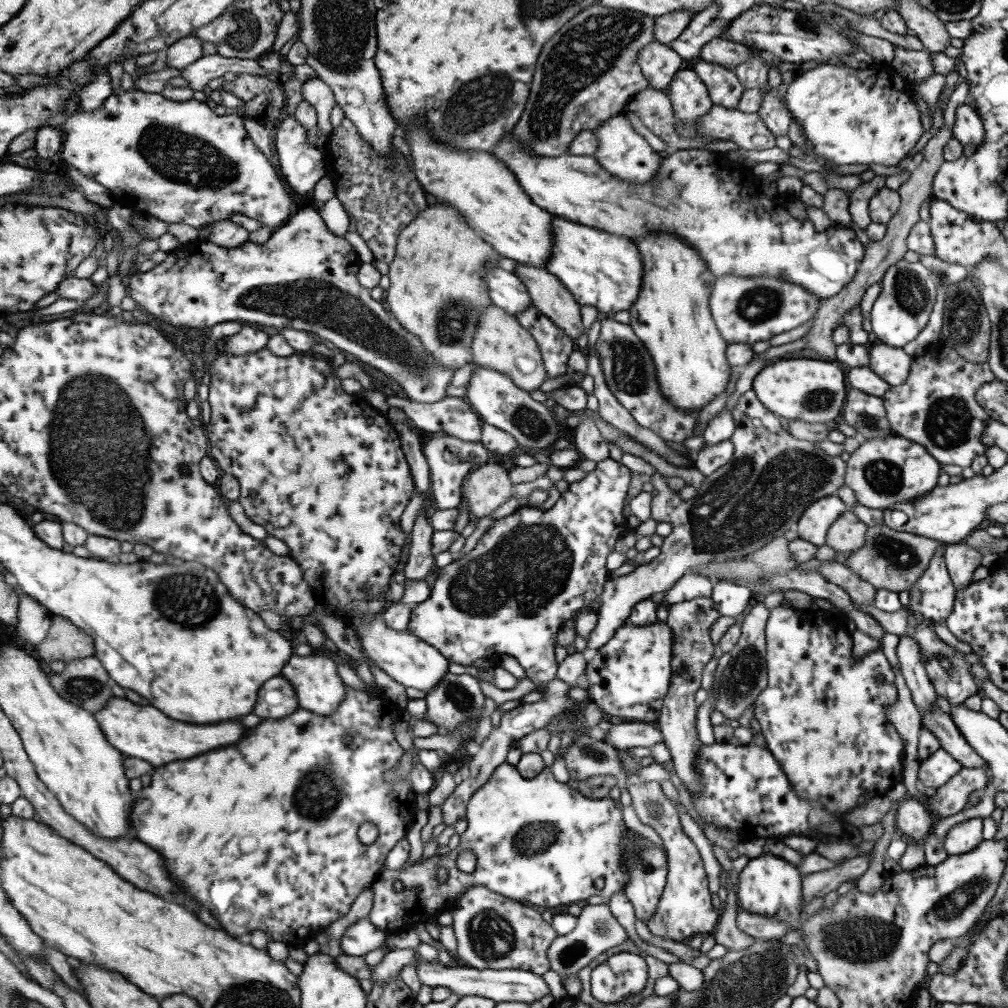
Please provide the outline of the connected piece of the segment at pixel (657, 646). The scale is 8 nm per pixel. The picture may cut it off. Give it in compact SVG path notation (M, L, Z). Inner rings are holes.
M667 622L621 626L615 630L609 642L597 648L595 656L587 662L585 680L589 684L589 702L597 704L607 718L617 716L617 722L655 724L671 684L671 646L673 630Z

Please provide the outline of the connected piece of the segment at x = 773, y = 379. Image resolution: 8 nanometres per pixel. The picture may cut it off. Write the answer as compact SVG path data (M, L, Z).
M775 360L775 364L765 366L753 378L753 394L759 404L783 418L813 422L813 424L837 424L845 406L845 384L843 372L835 366L833 360Z

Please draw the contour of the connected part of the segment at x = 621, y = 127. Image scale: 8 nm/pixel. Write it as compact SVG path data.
M617 114L615 118L607 120L607 122L601 122L595 130L591 130L597 140L599 140L599 148L597 152L593 154L593 158L599 160L599 164L613 176L621 178L621 182L629 182L633 186L643 186L647 180L653 180L657 170L659 170L659 164L661 164L661 158L657 152L653 152L647 144L647 140L643 136L639 136L631 126L629 126L629 120L623 114Z

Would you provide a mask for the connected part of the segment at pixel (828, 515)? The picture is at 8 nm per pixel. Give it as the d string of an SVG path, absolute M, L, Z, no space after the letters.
M837 494L821 498L813 502L799 518L797 522L797 538L813 544L813 546L825 546L825 534L833 522L847 512L845 504L837 498Z

